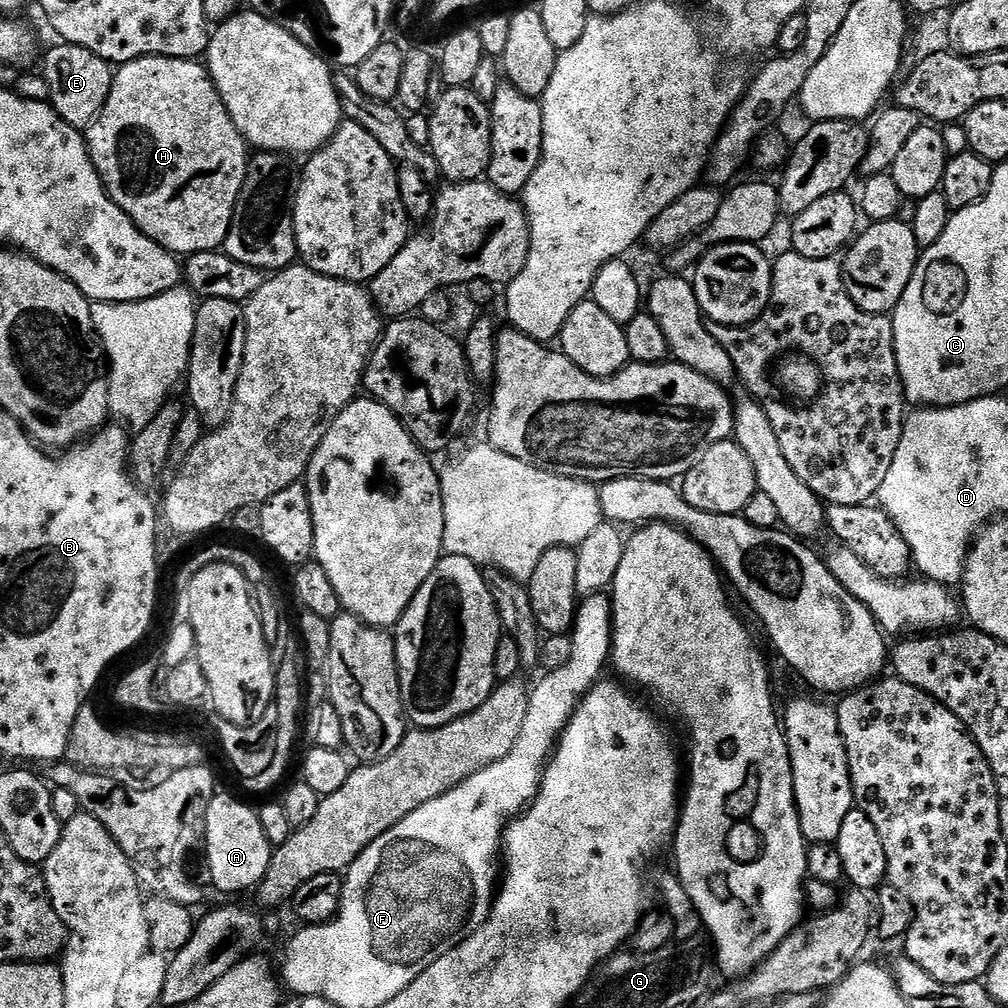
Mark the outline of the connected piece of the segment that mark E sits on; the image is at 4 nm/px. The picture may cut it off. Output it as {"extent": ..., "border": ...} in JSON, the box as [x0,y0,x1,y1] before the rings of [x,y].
{"extent":[42,42,113,129],"border":[[[60,42],[57,45],[57,48],[49,50],[42,69],[42,75],[50,86],[50,103],[70,127],[87,129],[87,124],[99,117],[112,93],[113,65],[77,44]]]}

